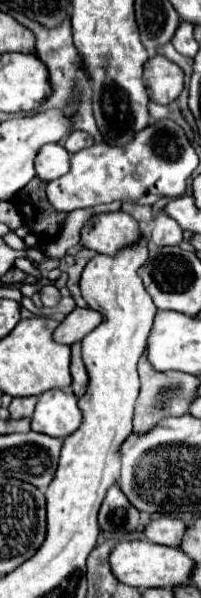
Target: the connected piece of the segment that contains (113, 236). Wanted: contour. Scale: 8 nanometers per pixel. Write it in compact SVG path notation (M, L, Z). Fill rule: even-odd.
M123 210L101 212L85 222L81 228L81 246L113 256L123 246L129 246L141 238L139 222Z

